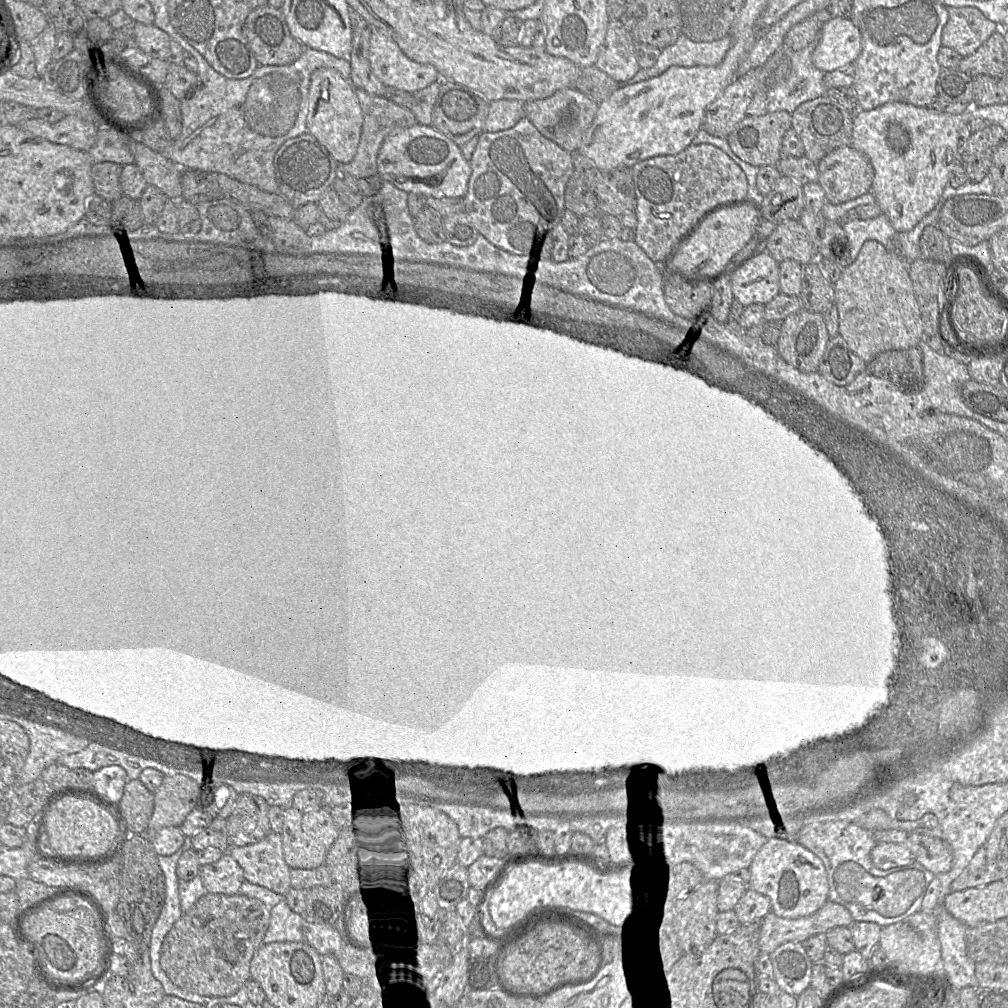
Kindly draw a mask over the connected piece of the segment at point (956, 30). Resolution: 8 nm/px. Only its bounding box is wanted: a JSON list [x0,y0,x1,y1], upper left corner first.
[942,6,998,57]

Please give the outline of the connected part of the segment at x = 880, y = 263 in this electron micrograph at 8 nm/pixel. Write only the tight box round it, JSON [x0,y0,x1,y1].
[833,240,924,363]

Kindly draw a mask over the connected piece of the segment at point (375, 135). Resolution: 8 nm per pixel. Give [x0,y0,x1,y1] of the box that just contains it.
[338,89,417,180]

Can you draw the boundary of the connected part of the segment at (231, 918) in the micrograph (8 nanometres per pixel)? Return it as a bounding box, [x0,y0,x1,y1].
[161,892,271,997]

